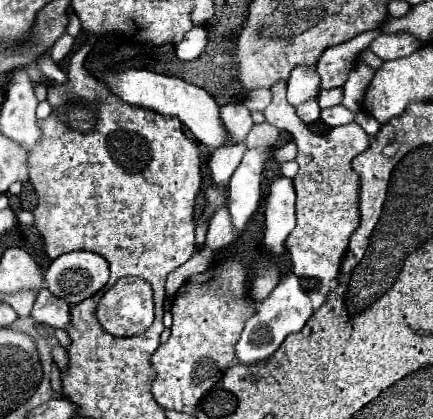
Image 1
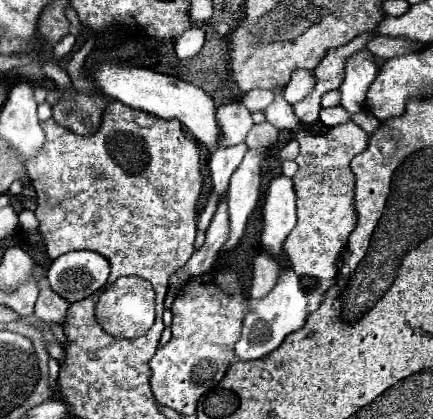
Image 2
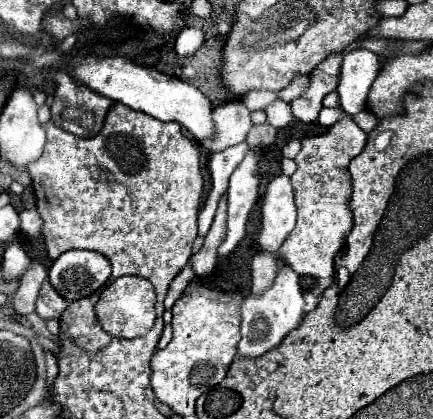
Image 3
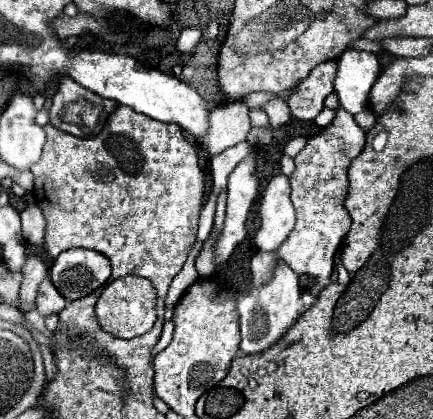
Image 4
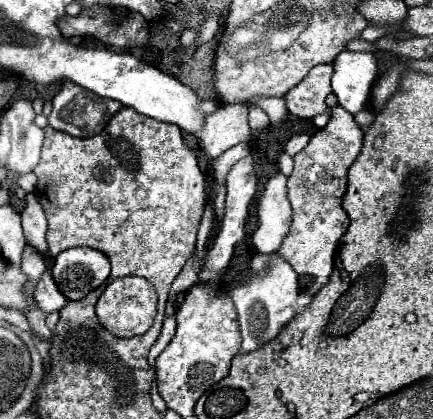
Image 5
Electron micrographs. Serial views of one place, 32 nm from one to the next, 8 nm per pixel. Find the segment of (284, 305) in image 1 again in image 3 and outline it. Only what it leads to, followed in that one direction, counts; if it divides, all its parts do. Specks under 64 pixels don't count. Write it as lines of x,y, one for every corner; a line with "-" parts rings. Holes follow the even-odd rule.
280,266
274,284
262,294
248,294
240,302
242,312
242,340
238,344
238,354
244,358
256,358
272,350
282,342
282,338
294,330
304,318
304,298
298,284
298,274
290,266

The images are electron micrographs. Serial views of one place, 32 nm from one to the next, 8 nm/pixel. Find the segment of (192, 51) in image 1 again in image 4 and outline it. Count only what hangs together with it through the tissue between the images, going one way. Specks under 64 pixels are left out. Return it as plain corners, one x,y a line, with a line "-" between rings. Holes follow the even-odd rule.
186,28
182,30
180,38
178,38
178,50
180,52
192,52
196,48
196,44
200,42
202,32
198,28

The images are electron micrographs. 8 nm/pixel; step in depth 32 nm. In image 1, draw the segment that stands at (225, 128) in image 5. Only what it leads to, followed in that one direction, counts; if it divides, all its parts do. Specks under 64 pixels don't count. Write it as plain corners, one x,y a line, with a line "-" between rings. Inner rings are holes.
226,104
220,108
220,120
224,122
229,145
234,145
246,139
254,125
250,110
244,104

